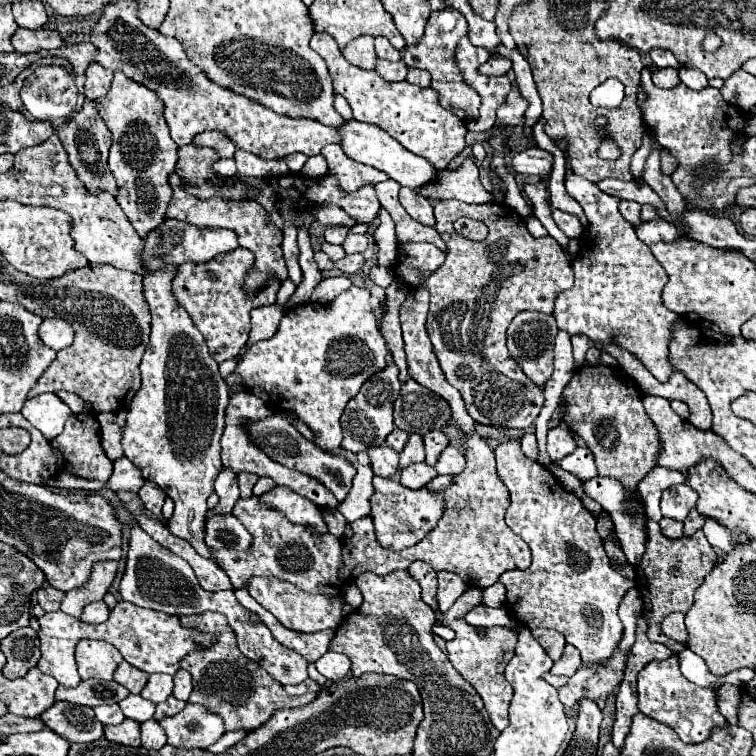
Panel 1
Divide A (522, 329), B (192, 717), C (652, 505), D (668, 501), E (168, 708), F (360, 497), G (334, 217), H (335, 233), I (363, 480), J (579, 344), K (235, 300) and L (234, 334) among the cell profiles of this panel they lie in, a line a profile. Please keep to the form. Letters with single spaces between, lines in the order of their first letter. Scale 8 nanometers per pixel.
A
B
C
D
E
F I
G
H
J
K L

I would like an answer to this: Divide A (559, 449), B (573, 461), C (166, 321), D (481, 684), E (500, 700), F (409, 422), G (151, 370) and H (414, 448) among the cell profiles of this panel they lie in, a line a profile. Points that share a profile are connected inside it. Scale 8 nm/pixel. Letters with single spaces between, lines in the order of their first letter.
A
B
C G
D E
F
H

